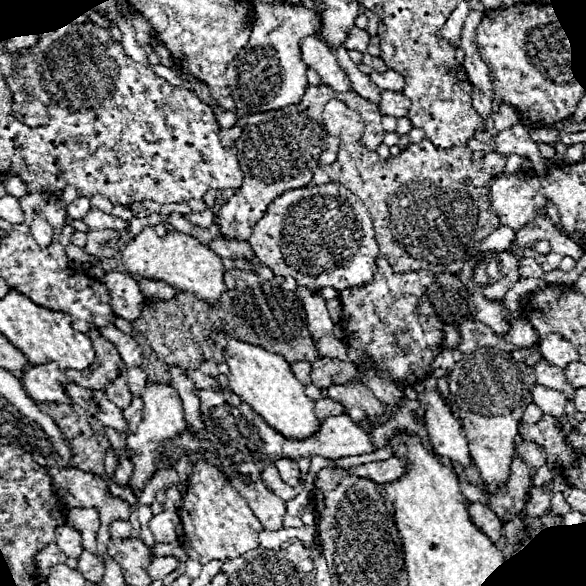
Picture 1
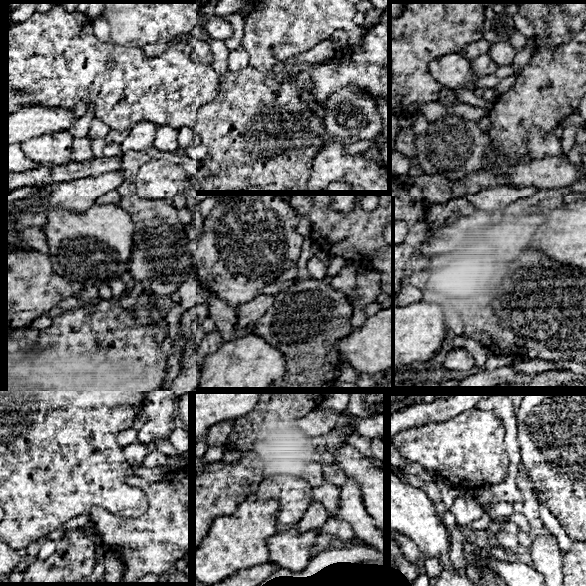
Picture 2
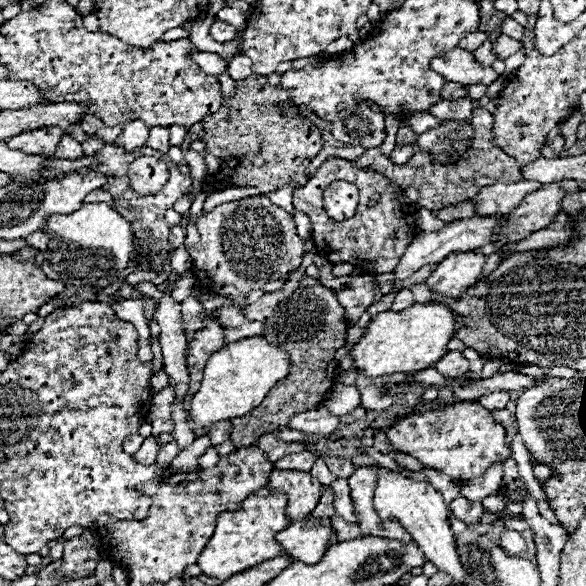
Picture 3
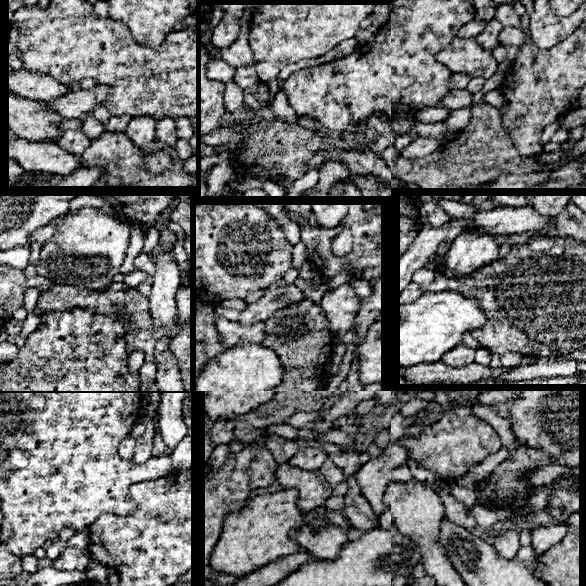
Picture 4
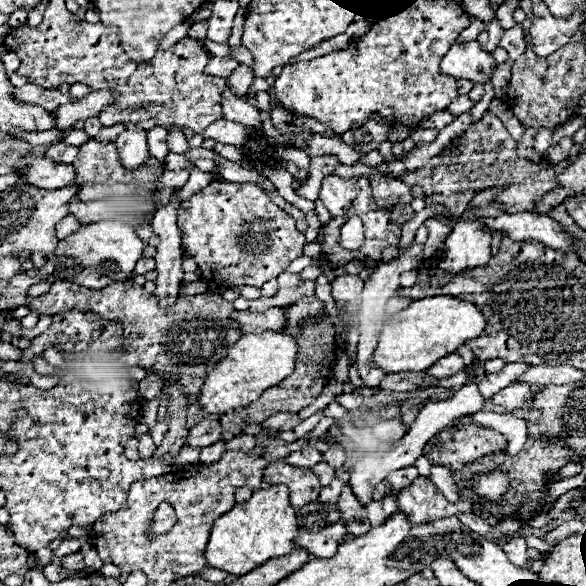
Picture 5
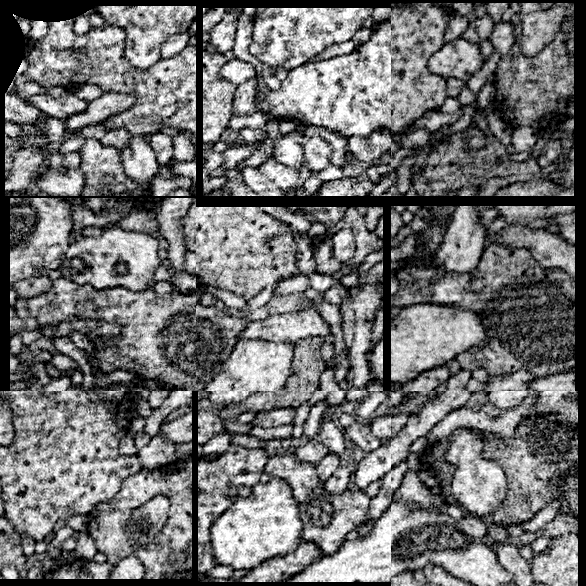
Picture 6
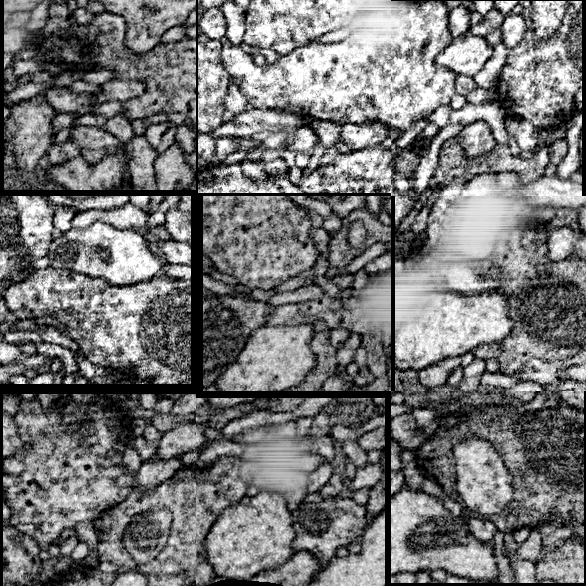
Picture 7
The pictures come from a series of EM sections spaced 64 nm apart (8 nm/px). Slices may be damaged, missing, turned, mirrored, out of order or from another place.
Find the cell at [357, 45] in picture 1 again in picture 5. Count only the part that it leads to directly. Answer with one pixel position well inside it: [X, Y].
[61, 153]

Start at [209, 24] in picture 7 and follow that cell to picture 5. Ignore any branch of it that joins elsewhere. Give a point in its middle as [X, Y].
[221, 24]

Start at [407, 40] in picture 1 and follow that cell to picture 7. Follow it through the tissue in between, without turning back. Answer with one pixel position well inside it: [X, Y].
[189, 78]

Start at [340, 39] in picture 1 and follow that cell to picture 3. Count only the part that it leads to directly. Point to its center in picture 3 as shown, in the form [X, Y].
[43, 142]

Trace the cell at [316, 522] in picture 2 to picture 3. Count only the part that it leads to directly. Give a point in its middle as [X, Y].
[325, 510]

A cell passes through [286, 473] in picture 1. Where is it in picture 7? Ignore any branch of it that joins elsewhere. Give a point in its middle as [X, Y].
[437, 375]

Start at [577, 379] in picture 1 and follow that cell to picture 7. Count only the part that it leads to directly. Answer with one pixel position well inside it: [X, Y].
[459, 23]

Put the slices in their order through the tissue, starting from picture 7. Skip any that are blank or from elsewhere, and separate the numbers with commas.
7, 6, 5, 4, 3, 2, 1

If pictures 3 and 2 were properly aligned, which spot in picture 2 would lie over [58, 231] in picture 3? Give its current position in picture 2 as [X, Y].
[66, 231]

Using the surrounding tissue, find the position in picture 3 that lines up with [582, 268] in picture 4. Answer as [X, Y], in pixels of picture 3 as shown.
[573, 276]

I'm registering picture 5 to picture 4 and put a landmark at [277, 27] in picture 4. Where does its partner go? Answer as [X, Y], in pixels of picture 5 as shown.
[272, 23]

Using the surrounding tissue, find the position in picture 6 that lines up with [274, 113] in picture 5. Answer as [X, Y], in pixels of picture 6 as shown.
[281, 121]

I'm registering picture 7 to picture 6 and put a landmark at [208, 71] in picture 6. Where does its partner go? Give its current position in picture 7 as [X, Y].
[203, 60]

